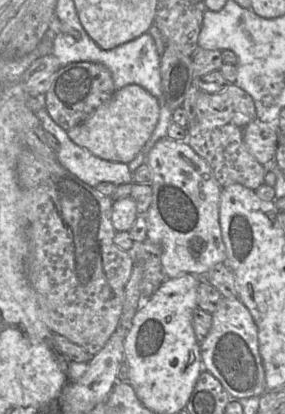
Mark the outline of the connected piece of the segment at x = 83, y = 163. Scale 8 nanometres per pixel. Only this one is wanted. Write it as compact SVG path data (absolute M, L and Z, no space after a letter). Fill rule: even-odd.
M45 108L38 110L36 114L44 130L55 136L59 142L57 161L81 181L92 187L101 182L112 182L117 186L134 183L128 164L104 160L74 143L67 131L52 120Z

